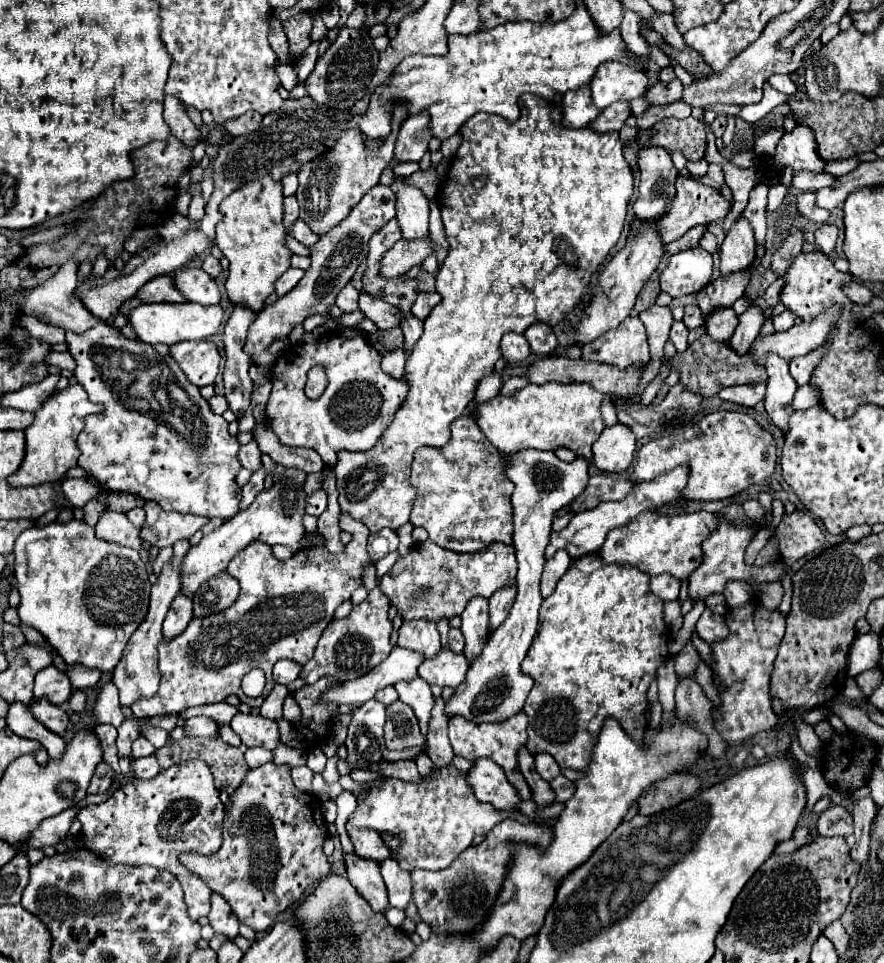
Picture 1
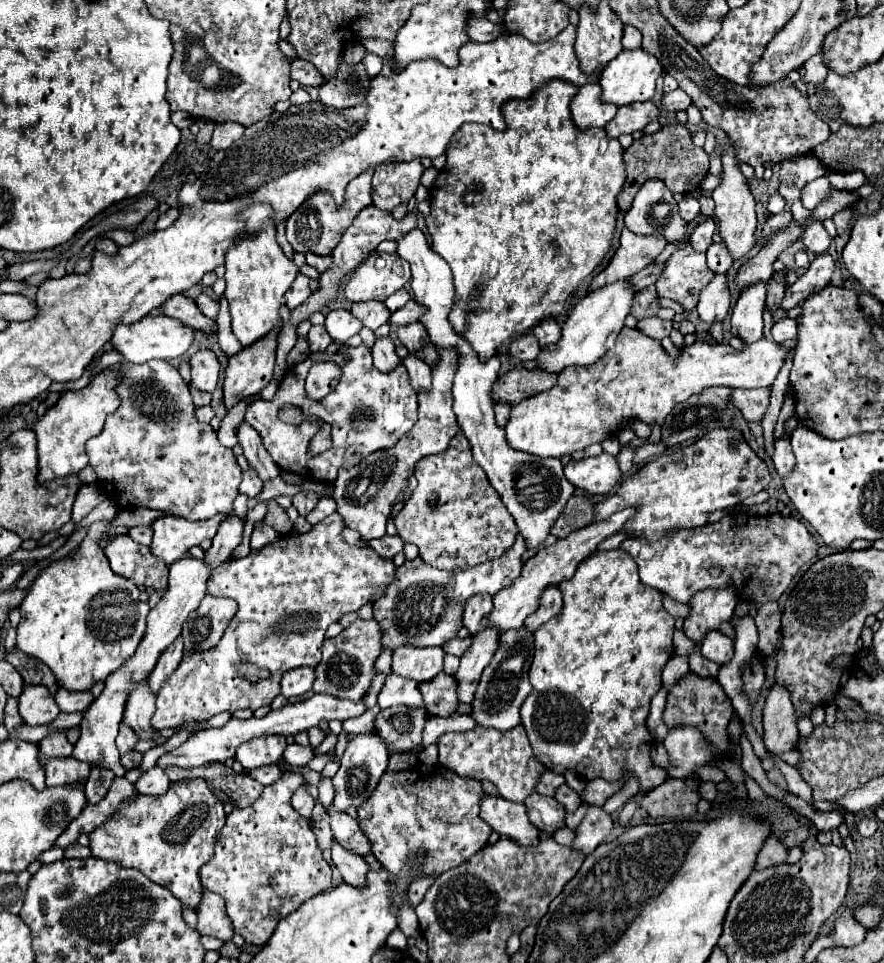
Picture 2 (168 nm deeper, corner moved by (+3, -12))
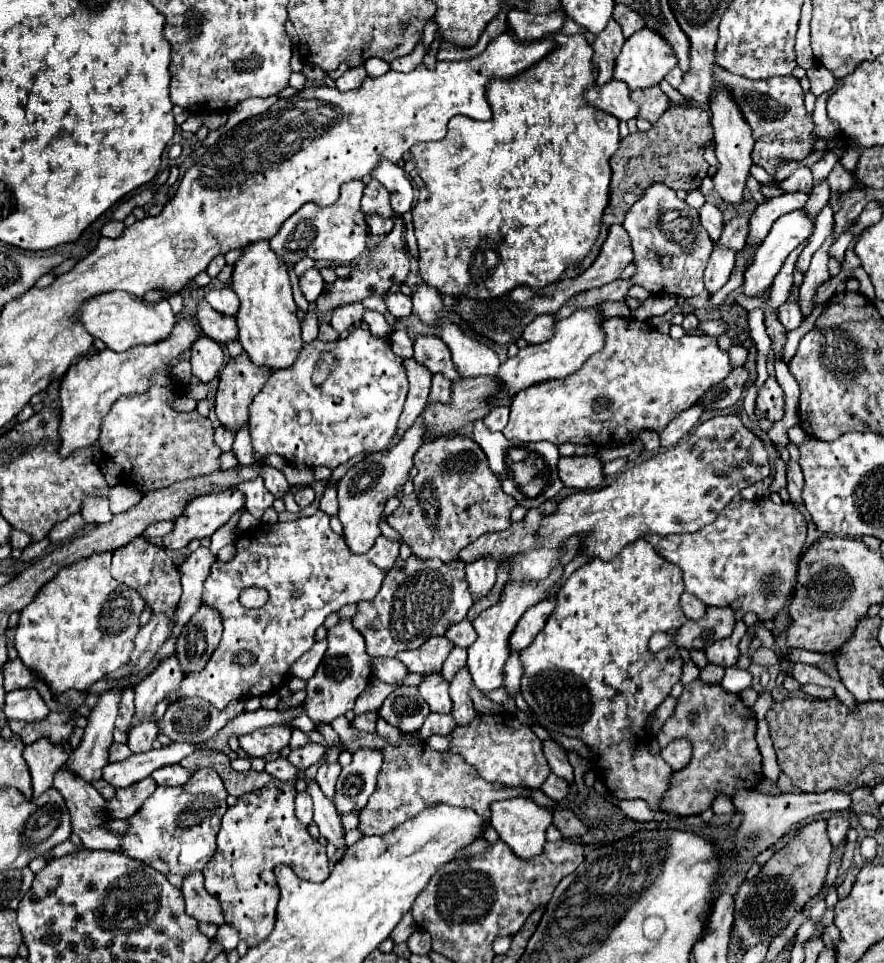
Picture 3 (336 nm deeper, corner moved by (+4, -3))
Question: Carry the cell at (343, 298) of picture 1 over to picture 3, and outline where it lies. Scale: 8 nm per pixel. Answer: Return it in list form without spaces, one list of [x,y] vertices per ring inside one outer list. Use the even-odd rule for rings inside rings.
[[[360,302],[356,304],[348,304],[348,306],[340,306],[332,312],[332,318],[330,318],[330,324],[336,332],[346,332],[350,328],[354,328],[356,324],[362,322],[362,316],[364,316],[364,308]]]

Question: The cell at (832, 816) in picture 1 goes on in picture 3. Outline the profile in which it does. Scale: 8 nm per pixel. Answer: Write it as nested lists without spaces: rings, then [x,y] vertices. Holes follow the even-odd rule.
[[[844,816],[828,818],[828,838],[830,838],[830,842],[836,846],[842,840],[846,840],[848,828],[850,828],[850,824],[848,824],[848,820]]]

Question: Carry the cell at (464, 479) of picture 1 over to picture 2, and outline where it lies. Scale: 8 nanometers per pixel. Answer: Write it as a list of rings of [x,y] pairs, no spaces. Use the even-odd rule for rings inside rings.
[[[461,433],[443,453],[423,457],[415,465],[415,477],[419,485],[393,521],[403,543],[417,545],[425,563],[445,571],[469,569],[497,559],[515,543],[519,529],[515,529],[511,513],[507,513],[499,493],[491,489],[483,469],[475,465],[469,441]]]

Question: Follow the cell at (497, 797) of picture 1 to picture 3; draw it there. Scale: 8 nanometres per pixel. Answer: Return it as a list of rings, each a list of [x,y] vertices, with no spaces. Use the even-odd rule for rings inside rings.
[[[518,796],[518,798],[510,798],[510,800],[498,800],[490,804],[490,826],[500,834],[500,838],[512,848],[512,852],[516,856],[522,858],[530,858],[536,856],[538,852],[542,852],[544,842],[546,842],[546,828],[552,824],[552,816],[546,808],[536,806],[530,798]]]

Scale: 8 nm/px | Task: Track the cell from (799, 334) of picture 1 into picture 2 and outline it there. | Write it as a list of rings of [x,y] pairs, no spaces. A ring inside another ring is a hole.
[[[623,327],[615,345],[607,351],[603,359],[589,367],[567,367],[559,377],[557,383],[539,395],[533,395],[517,405],[511,407],[511,417],[507,423],[507,443],[517,451],[525,451],[537,457],[563,457],[573,451],[583,451],[593,443],[601,443],[619,433],[619,425],[625,419],[639,419],[647,425],[663,425],[665,417],[673,411],[673,407],[681,401],[687,401],[691,395],[701,393],[707,387],[725,385],[725,387],[771,387],[775,381],[787,349],[783,349],[775,341],[755,341],[745,345],[741,351],[733,349],[731,345],[719,345],[697,339],[693,345],[685,347],[681,355],[669,355],[661,341],[643,335],[639,329]]]

